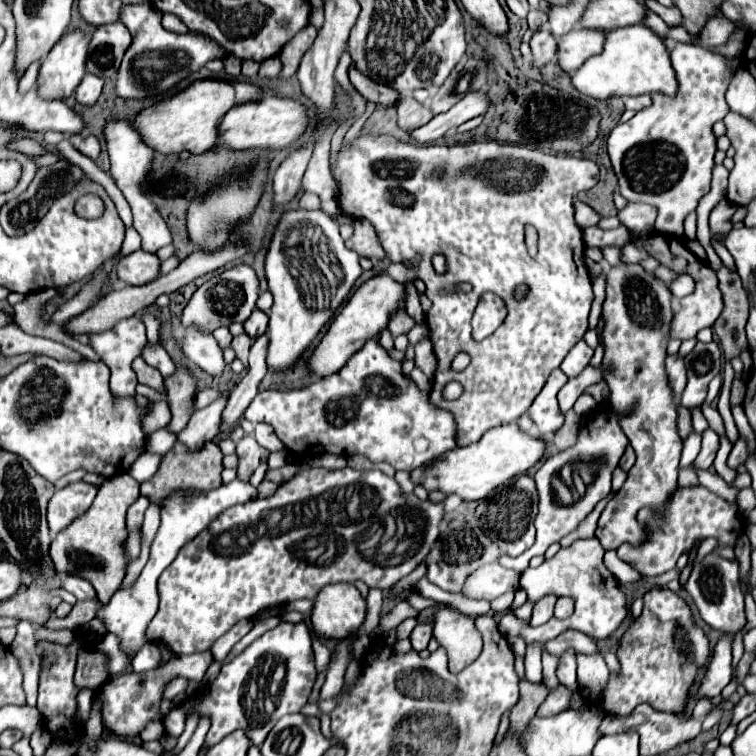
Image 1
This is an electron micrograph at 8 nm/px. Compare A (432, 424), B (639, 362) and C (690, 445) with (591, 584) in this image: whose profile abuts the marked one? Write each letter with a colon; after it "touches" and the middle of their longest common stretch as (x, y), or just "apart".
A: apart
B: touches (599, 543)
C: apart

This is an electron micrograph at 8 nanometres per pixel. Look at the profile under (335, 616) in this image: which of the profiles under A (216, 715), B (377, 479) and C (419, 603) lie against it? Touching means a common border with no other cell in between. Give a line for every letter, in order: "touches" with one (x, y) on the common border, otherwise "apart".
A: touches (309, 626)
B: touches (331, 583)
C: apart

